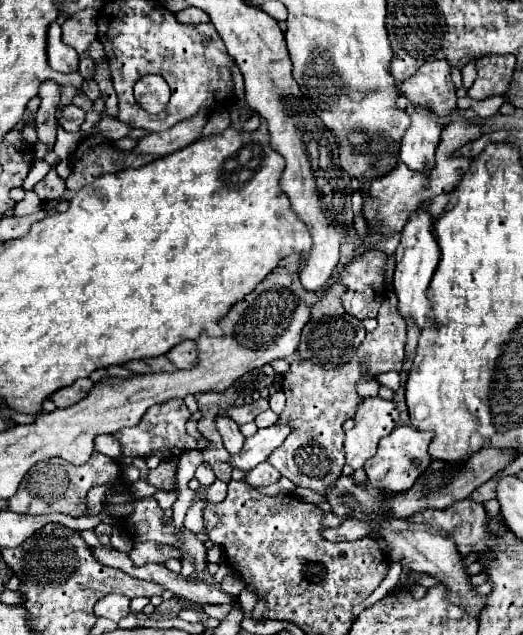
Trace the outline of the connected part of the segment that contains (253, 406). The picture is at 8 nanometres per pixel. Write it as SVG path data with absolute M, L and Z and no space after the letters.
M261 398L261 400L257 400L257 402L245 404L245 406L241 406L241 408L231 406L231 408L227 410L227 416L231 416L237 424L245 424L245 422L253 422L253 418L255 418L259 412L267 410L267 408L269 408L269 402L267 402L265 398Z

